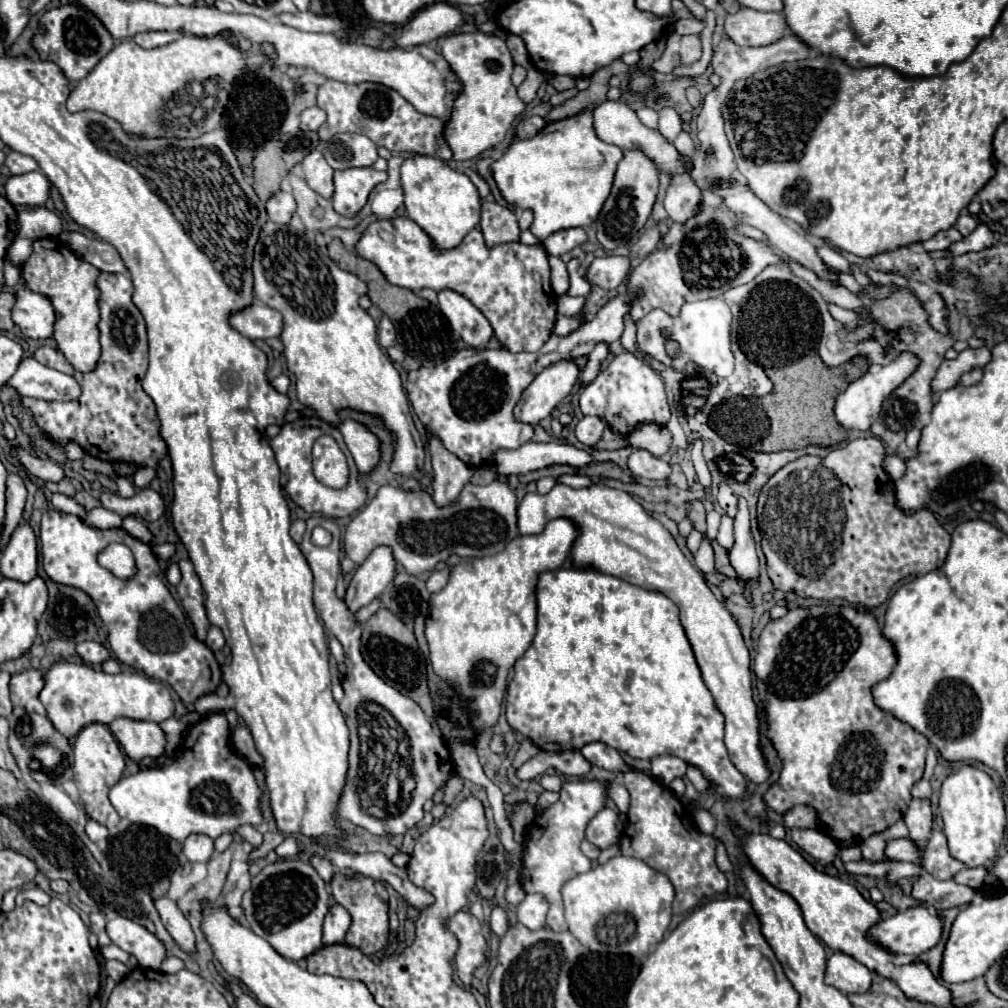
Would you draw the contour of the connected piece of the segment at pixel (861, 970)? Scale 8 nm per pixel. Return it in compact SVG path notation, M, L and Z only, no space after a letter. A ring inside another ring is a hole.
M834 952L826 964L826 982L844 994L868 992L872 972L844 952Z

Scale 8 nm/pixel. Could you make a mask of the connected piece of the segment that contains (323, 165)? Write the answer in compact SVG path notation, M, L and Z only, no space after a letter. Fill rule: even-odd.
M312 150L302 160L302 170L304 170L308 186L314 192L318 192L324 198L332 198L332 192L334 192L332 174L334 174L334 170L328 166L328 162L324 160L324 156L322 156L320 150Z

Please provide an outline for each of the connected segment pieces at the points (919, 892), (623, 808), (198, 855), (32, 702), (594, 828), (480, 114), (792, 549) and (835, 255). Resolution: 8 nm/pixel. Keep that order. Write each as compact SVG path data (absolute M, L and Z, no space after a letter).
M924 872L912 886L910 896L920 904L930 904L936 910L946 910L954 906L964 906L972 902L972 888L962 886L954 880L936 880L928 872Z
M610 782L610 794L608 796L616 802L620 814L628 812L628 800L630 800L630 796L628 796L628 790L624 786L620 786L616 782Z
M190 834L182 844L182 852L190 862L208 862L214 854L214 842L210 836Z
M24 670L18 674L12 674L10 680L10 700L14 706L22 706L36 714L46 714L44 706L38 700L40 688L44 686L42 670Z
M610 808L600 810L588 824L586 840L592 842L594 846L598 846L600 850L616 844L618 842L616 822L618 822L618 814L614 810L610 810Z
M482 32L444 36L438 40L438 48L462 84L452 106L450 122L444 124L444 140L454 160L472 160L490 146L502 142L514 120L524 112L526 104L518 98L510 82L514 62L502 38Z
M876 436L870 438L858 438L848 442L842 448L832 448L830 454L826 458L818 458L818 456L802 456L800 460L794 460L792 464L786 464L780 472L776 472L762 488L760 498L758 498L758 526L762 532L762 552L766 556L766 564L768 564L768 576L774 584L776 590L782 592L796 592L802 598L816 598L816 600L834 600L834 598L842 598L848 600L850 604L858 604L864 608L876 608L882 602L888 600L890 590L906 576L916 574L928 574L936 568L940 568L940 564L944 564L948 548L950 548L950 534L936 522L936 518L932 516L932 512L918 512L916 516L908 518L900 508L896 508L894 504L894 484L892 478L884 472L882 462L884 462L884 444L880 440L876 440Z
M820 244L820 246L818 246L818 252L820 252L820 256L824 256L824 262L832 264L832 268L836 268L836 270L840 270L840 272L846 272L846 274L852 274L850 262L848 262L840 252L832 250L832 248L826 246L826 244Z

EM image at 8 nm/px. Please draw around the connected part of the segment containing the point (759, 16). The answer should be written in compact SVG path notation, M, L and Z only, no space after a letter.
M742 8L736 14L726 16L724 32L738 46L768 46L786 32L784 16L778 12L756 12Z

